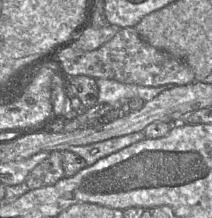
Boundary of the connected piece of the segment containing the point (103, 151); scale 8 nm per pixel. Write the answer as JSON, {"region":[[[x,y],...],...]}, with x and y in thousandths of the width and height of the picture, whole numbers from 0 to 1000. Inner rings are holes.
{"region":[[[679,596],[415,665],[330,665],[316,688],[377,711],[410,743],[410,757],[425,761],[476,725],[514,716],[675,638],[684,638]]]}

